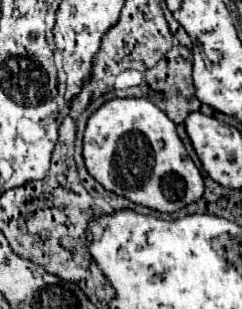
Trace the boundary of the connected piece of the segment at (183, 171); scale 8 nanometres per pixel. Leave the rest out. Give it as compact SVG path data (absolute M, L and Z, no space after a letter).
M115 98L105 102L97 112L93 112L83 138L83 158L89 174L105 190L157 212L173 214L185 208L185 204L197 202L205 194L203 176L189 158L173 120L163 110L153 106L147 98Z

